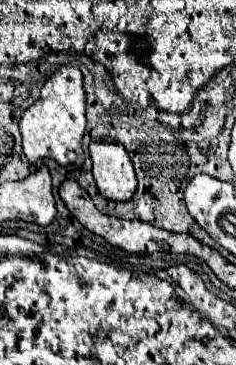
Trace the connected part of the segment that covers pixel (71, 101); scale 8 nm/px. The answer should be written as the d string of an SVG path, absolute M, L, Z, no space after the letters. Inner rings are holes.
M60 67L42 87L40 99L30 105L20 119L22 149L30 163L54 159L60 165L82 165L82 137L86 133L86 91L82 73L76 67Z

